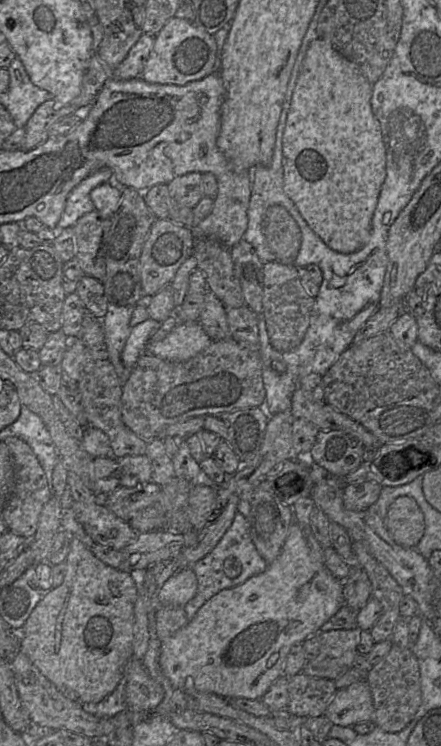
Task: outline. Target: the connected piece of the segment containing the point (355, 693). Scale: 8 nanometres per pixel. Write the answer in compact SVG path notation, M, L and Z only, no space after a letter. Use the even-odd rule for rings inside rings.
M365 679L343 689L337 689L324 716L334 725L353 727L373 720L373 699Z

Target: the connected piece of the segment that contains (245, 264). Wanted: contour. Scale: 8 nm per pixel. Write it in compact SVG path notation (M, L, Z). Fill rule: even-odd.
M243 238L231 248L231 256L246 305L258 316L263 312L263 264L253 246Z

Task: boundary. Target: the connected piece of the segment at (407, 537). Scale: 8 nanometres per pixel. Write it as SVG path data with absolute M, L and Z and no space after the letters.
M399 496L384 520L391 538L400 546L415 548L425 531L424 514L414 498Z

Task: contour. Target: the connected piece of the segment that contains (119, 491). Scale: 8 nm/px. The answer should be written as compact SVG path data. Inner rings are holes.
M152 480L133 487L118 486L104 496L104 504L119 518L129 520L138 510L153 505L160 489Z

